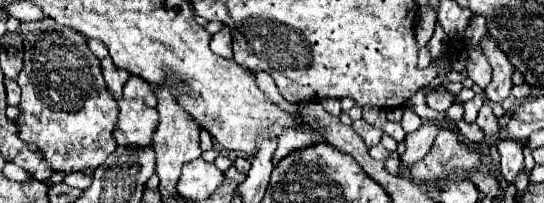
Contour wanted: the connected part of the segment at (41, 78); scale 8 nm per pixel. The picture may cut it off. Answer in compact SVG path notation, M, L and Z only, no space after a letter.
M51 18L21 24L17 32L21 34L25 44L25 66L17 76L17 84L21 86L19 106L23 110L23 114L17 118L19 136L41 148L53 170L61 170L67 174L75 170L93 172L117 148L117 142L113 138L113 128L119 116L117 102L105 88L99 68L99 58L87 48L85 38L77 30L55 24L55 20Z

